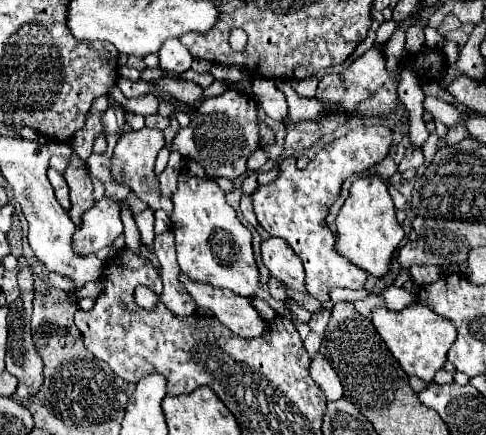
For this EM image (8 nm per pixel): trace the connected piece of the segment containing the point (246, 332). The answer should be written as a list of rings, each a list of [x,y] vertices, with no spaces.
[[[185,273],[179,275],[179,281],[185,285],[197,307],[207,307],[209,311],[213,311],[213,315],[235,335],[253,339],[267,331],[267,323],[257,315],[249,297],[193,281]]]

